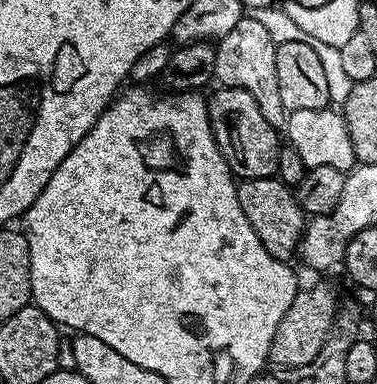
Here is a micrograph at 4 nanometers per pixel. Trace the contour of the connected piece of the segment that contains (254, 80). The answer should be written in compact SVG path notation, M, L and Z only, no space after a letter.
M244 16L231 32L219 39L215 46L213 74L221 86L243 88L243 92L248 92L255 104L259 104L259 112L263 112L267 124L281 128L287 121L287 112L283 108L283 99L279 97L279 75L275 68L279 42L257 18L260 17Z

